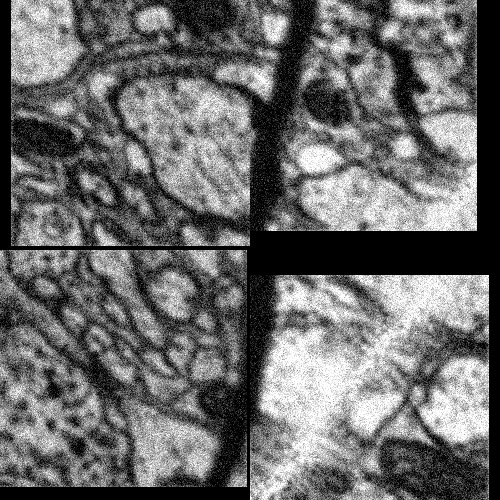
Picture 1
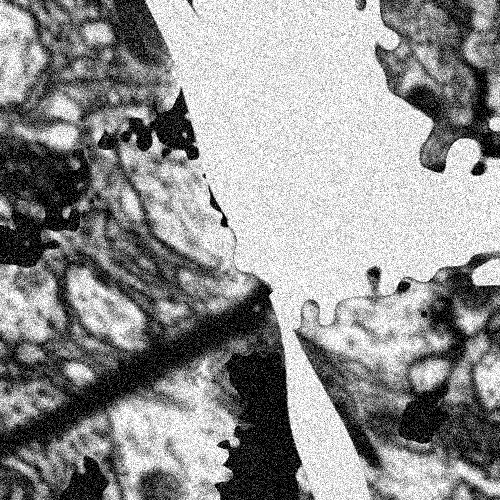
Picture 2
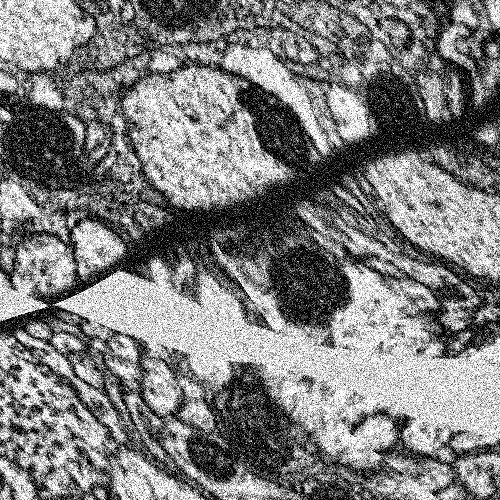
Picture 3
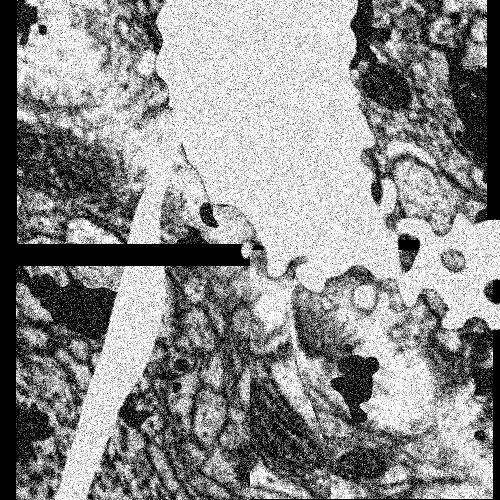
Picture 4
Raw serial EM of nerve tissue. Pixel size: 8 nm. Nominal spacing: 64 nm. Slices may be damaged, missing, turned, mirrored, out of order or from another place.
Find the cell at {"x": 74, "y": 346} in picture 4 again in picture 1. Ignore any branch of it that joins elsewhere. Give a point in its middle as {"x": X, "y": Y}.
{"x": 75, "y": 319}

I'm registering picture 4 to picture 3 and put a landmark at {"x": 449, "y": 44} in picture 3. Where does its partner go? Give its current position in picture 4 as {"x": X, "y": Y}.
{"x": 433, "y": 31}

